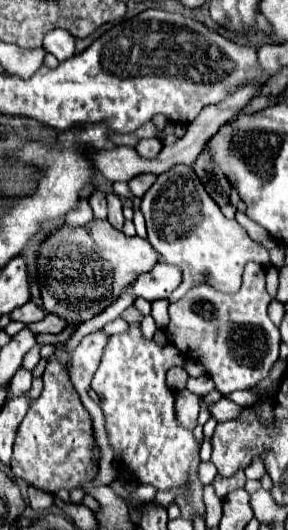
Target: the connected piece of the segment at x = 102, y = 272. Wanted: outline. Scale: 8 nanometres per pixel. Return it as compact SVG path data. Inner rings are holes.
M88 222L82 228L62 226L54 232L40 250L38 278L46 312L54 312L68 320L68 324L86 322L100 314L134 278L158 262L158 252L140 236L126 236L124 232L104 222Z

